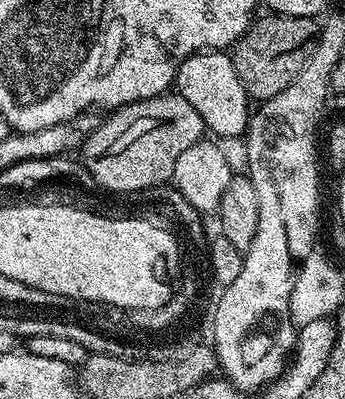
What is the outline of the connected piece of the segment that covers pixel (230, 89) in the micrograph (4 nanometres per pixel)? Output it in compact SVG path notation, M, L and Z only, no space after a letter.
M202 49L192 53L183 61L176 72L174 89L187 103L197 105L204 120L204 128L209 134L217 133L220 137L240 137L243 138L248 132L248 122L250 120L250 98L242 85L242 80L238 79L238 71L234 71L234 63L227 52L219 49Z

